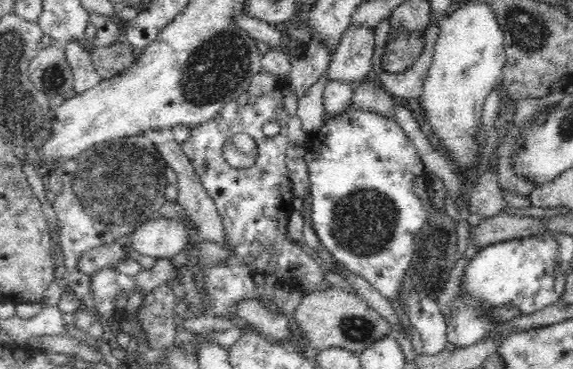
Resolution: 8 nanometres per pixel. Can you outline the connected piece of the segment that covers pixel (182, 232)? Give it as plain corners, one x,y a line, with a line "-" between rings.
162,216
140,224
130,235
130,246
143,258
170,258
189,244
192,224
184,217
167,219

